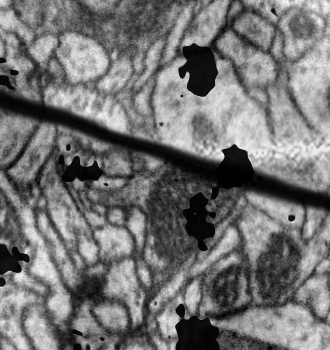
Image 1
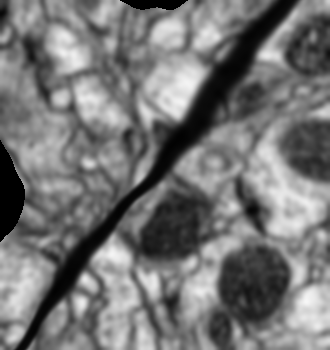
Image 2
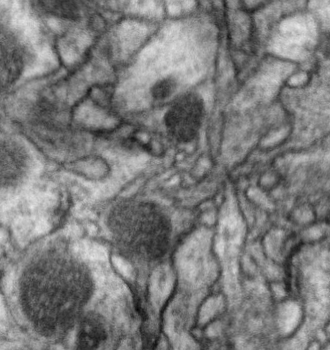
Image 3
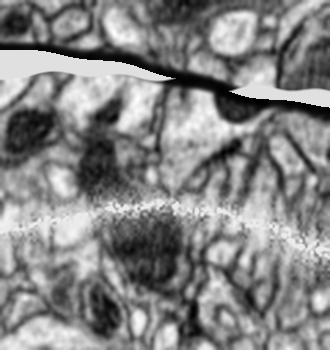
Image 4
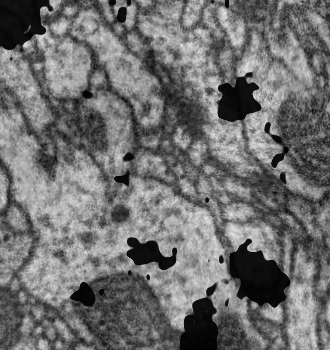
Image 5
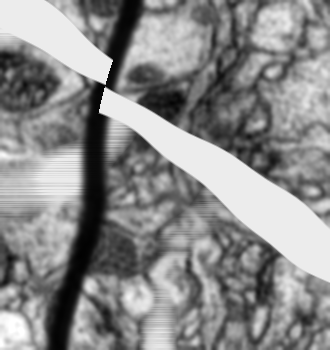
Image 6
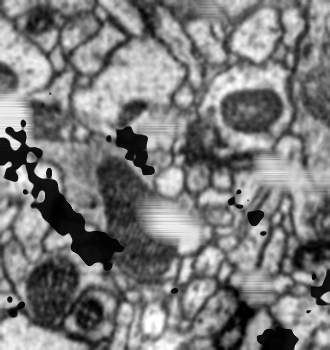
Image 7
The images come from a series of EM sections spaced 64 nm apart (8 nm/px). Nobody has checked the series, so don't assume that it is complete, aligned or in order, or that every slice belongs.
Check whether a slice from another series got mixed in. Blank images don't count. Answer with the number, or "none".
5

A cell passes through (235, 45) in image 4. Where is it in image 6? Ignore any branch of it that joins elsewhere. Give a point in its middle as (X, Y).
(279, 27)

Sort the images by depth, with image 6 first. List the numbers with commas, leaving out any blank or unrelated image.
6, 3, 2, 7, 1, 4

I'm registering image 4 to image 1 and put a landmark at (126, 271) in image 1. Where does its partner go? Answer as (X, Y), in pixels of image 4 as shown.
(211, 278)

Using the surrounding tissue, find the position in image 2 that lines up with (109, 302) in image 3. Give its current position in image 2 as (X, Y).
(204, 301)

